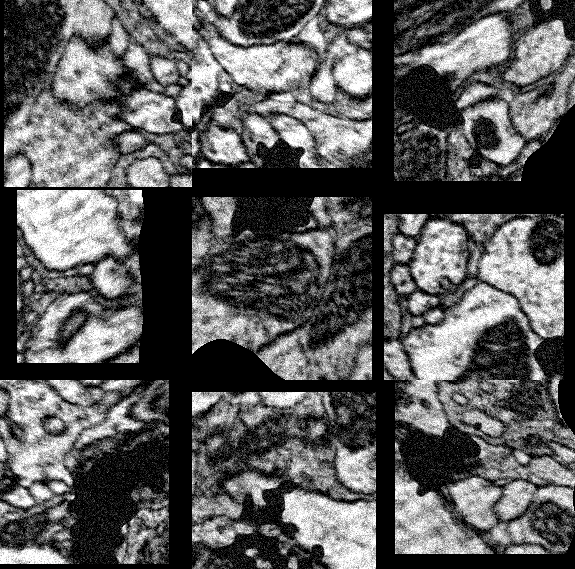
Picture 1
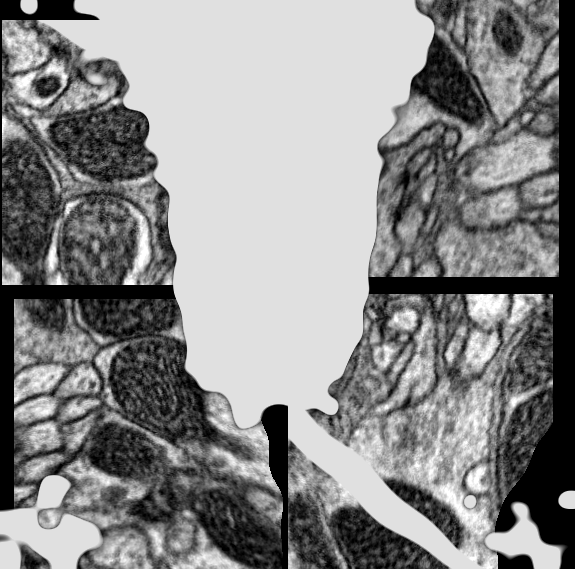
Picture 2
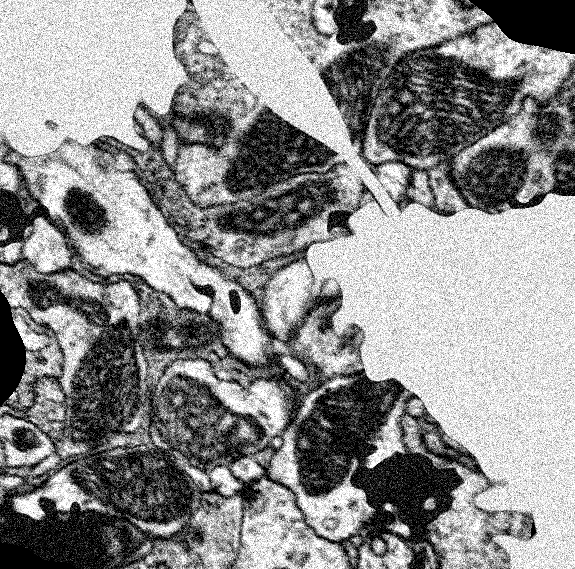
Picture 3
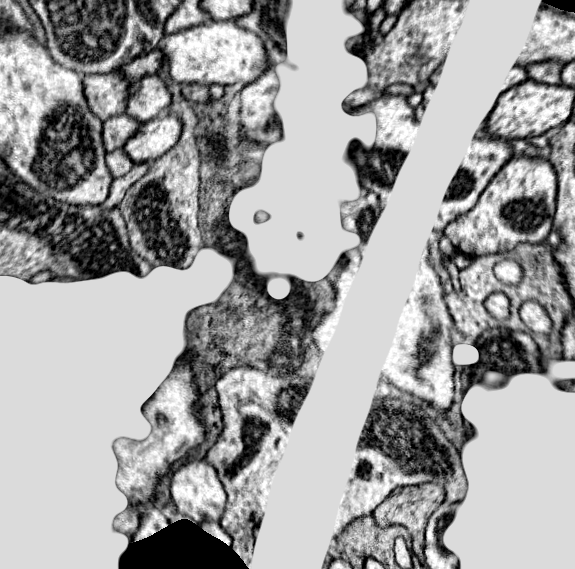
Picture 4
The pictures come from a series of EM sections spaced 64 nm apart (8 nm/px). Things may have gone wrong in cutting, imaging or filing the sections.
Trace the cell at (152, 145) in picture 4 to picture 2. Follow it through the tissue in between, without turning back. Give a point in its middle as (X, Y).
(41, 408)

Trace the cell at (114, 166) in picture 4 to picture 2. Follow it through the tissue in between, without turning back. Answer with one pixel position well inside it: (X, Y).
(82, 381)

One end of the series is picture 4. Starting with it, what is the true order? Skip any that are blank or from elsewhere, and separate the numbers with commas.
4, 1, 3, 2

